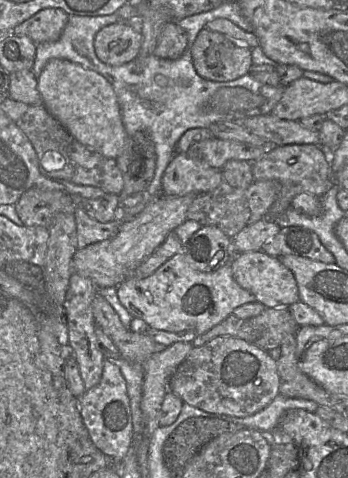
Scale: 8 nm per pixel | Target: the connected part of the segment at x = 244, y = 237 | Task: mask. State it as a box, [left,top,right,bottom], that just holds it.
[233,218,281,255]

